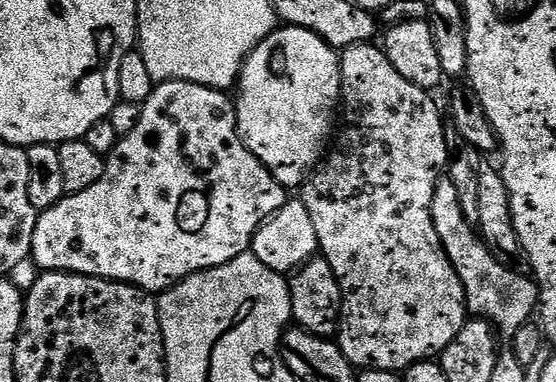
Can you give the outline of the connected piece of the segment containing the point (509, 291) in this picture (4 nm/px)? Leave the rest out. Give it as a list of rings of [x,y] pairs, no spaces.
[[[442,176],[434,188],[432,219],[434,232],[438,232],[438,240],[442,240],[446,256],[450,264],[454,264],[454,272],[458,272],[460,283],[464,286],[467,313],[492,323],[501,339],[511,340],[518,328],[526,325],[537,313],[538,287],[535,281],[531,277],[523,278],[519,269],[502,265],[490,253],[473,223],[468,222],[466,216],[462,216],[454,184],[446,176]]]

